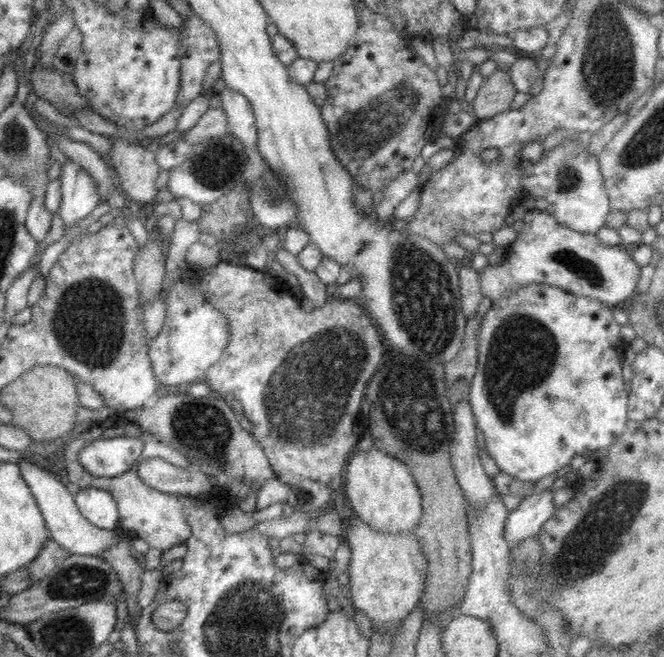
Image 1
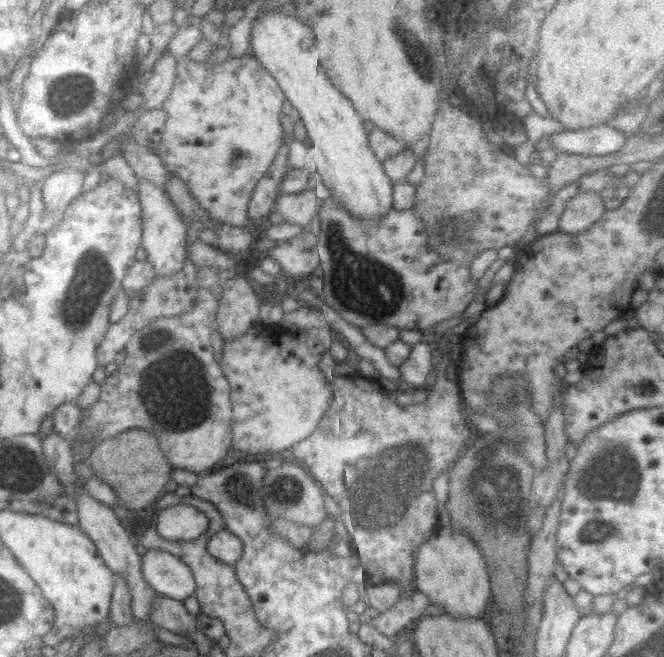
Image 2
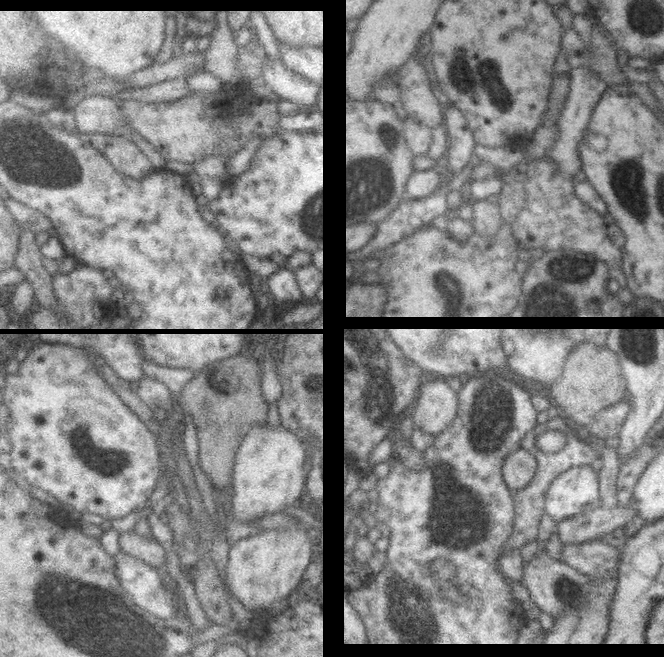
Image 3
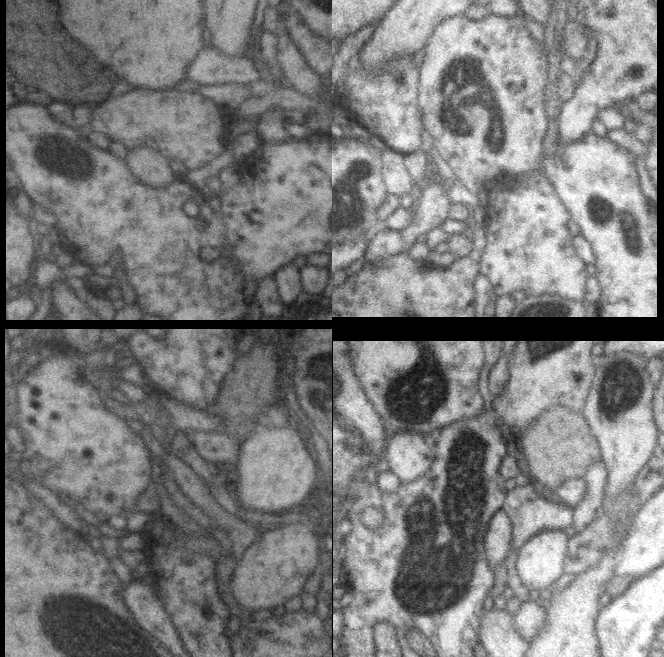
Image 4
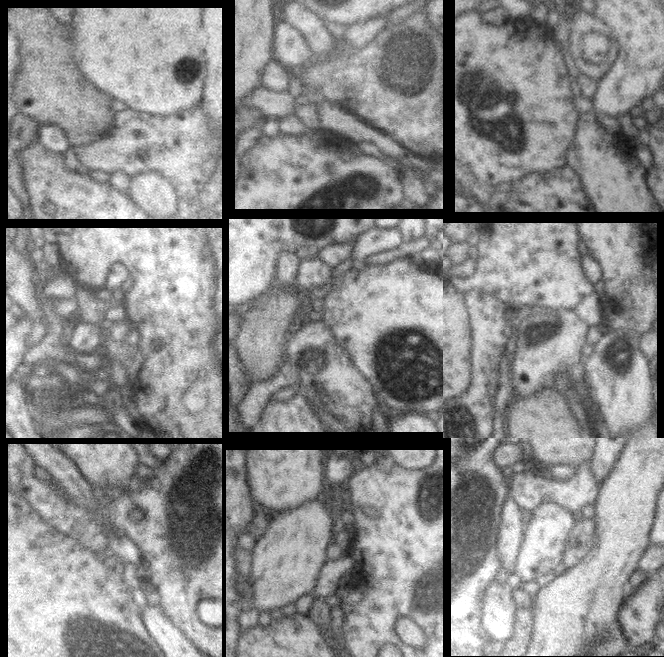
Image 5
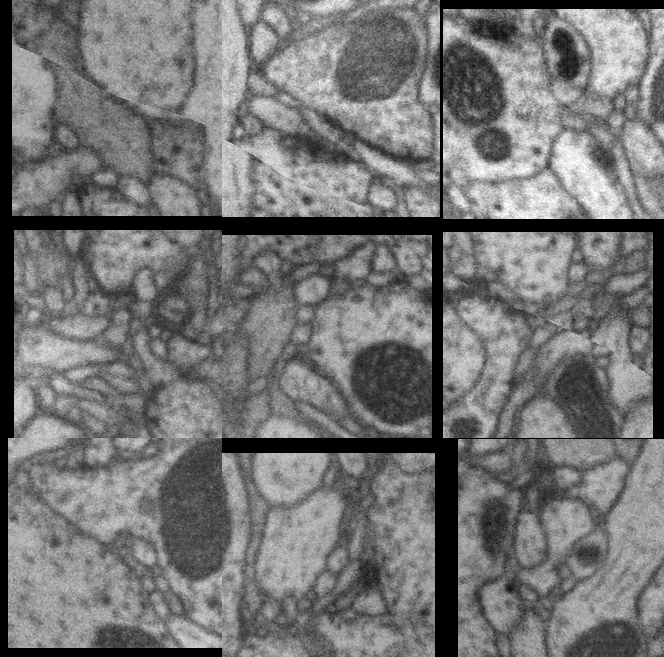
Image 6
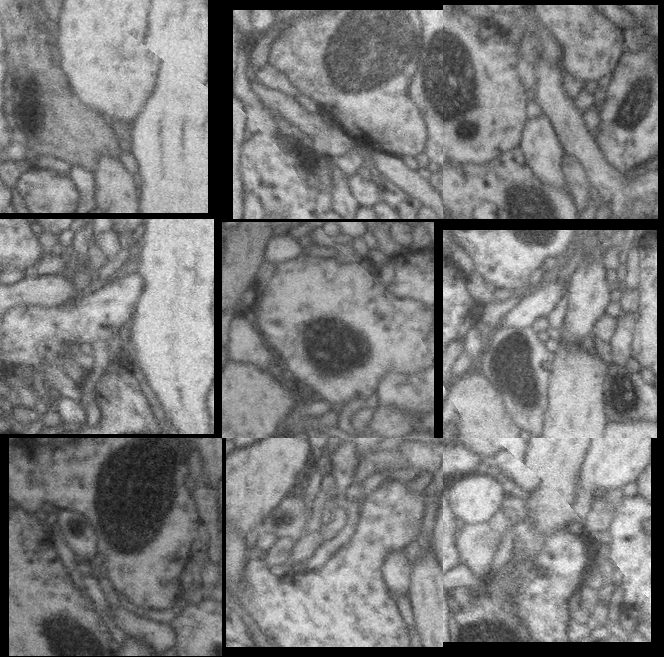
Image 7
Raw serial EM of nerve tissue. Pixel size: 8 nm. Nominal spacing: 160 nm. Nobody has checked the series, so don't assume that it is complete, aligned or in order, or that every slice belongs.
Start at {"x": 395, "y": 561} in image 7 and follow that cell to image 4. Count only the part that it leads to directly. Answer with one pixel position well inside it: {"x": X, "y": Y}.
{"x": 498, "y": 633}

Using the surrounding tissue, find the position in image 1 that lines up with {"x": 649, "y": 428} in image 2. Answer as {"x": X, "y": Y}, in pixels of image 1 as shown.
{"x": 564, "y": 320}

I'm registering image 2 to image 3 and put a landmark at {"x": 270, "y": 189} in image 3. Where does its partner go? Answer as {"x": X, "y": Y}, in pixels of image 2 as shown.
{"x": 434, "y": 261}

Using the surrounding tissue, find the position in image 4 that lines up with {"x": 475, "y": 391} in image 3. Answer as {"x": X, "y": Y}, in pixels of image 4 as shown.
{"x": 451, "y": 452}

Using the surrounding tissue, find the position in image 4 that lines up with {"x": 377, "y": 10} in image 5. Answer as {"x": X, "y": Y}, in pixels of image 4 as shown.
{"x": 357, "y": 8}

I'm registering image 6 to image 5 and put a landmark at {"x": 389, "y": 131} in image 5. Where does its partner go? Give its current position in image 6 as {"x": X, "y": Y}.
{"x": 361, "y": 133}

